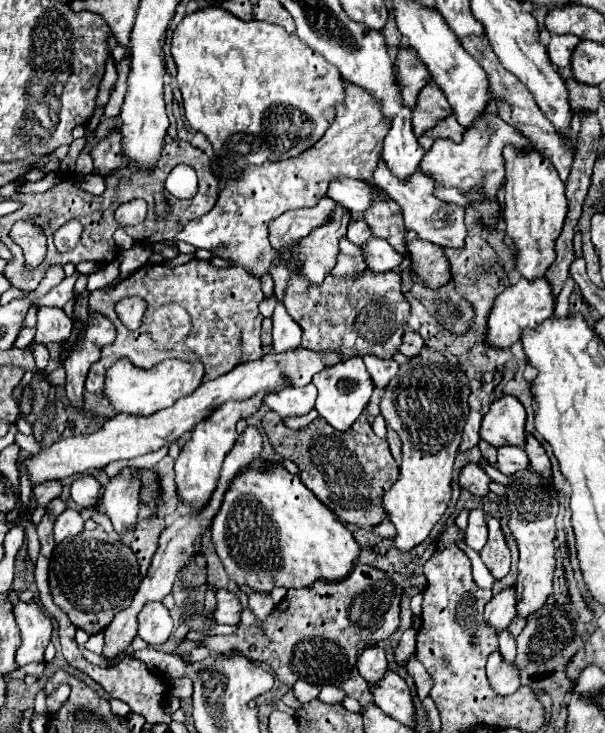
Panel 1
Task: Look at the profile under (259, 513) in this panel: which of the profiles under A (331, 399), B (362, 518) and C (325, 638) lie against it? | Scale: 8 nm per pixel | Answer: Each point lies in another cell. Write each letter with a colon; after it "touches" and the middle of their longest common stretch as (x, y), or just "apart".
A: apart
B: touches (320, 500)
C: touches (323, 579)

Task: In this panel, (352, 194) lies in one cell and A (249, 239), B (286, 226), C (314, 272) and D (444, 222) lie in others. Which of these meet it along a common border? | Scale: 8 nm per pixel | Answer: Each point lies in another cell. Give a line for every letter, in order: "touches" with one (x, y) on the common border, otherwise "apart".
A: touches (347, 176)
B: touches (334, 200)
C: touches (347, 210)
D: touches (380, 188)

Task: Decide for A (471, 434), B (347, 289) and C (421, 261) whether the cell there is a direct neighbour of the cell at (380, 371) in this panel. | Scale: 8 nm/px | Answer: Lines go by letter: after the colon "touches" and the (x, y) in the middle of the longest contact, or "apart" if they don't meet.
A: apart
B: touches (378, 357)
C: apart

